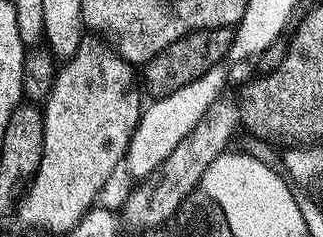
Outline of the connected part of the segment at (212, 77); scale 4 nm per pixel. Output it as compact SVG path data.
M220 63L200 75L194 82L189 82L175 90L174 94L158 97L144 107L139 123L132 134L126 152L125 168L136 178L144 178L166 160L167 155L171 154L179 142L183 140L202 121L203 117L209 112L211 106L218 103L227 86L229 70L226 63Z

